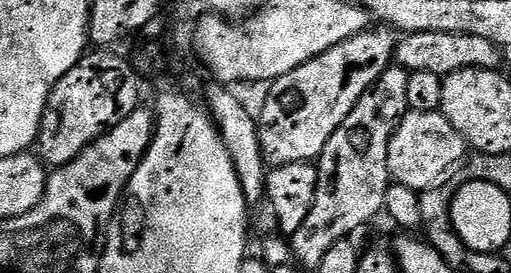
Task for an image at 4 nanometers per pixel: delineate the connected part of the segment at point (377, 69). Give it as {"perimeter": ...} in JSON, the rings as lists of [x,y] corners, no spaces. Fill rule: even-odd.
{"perimeter":[[[377,24],[363,31],[359,36],[351,36],[351,40],[343,40],[343,44],[335,44],[327,52],[315,56],[307,64],[287,72],[287,76],[277,79],[268,87],[269,95],[259,110],[259,140],[263,148],[263,156],[270,167],[296,162],[313,162],[320,158],[323,148],[327,148],[327,140],[335,136],[335,128],[351,116],[355,104],[383,76],[393,62],[393,53],[397,50],[399,38],[389,26]]]}

